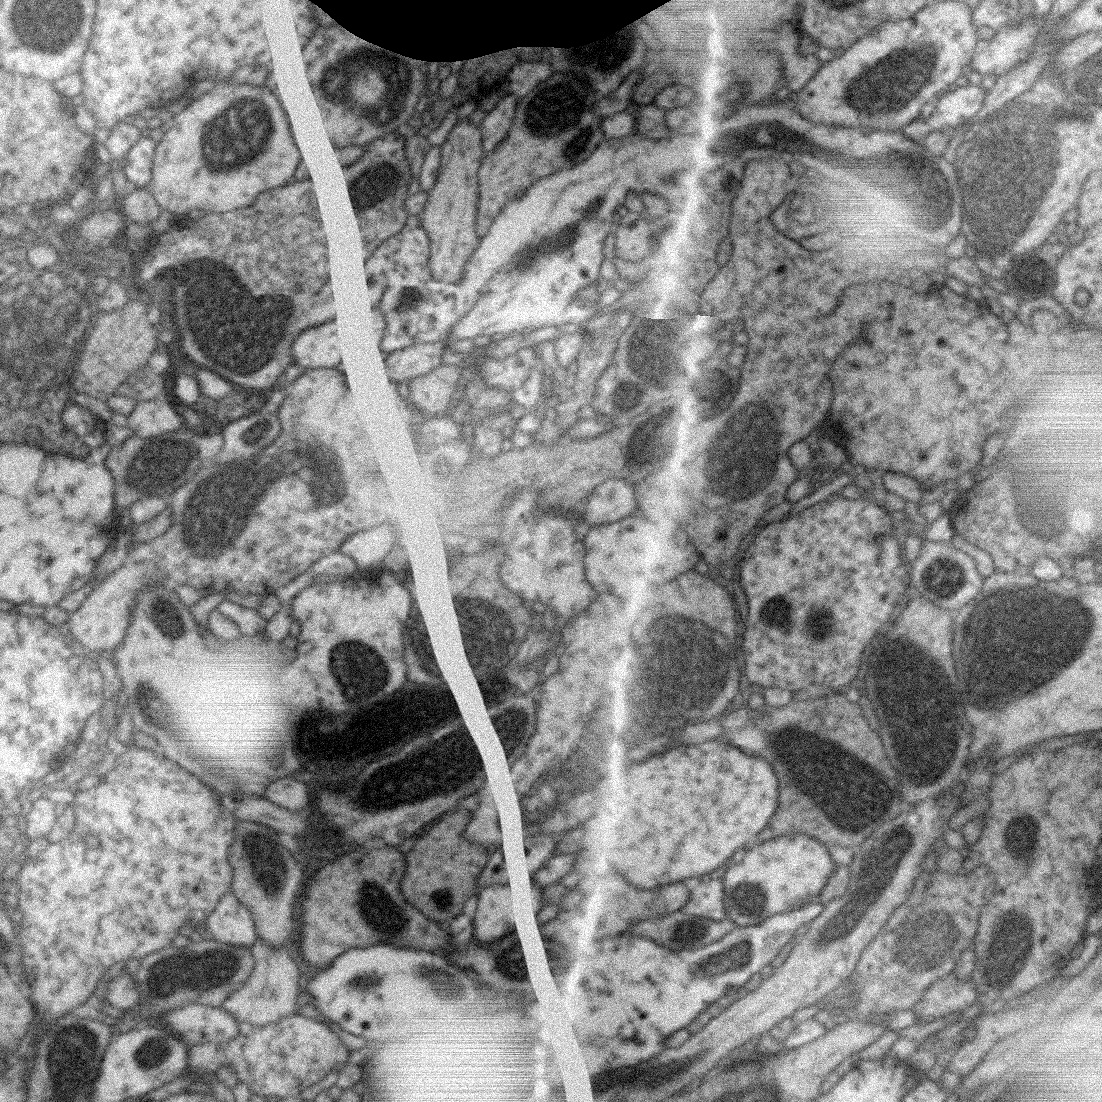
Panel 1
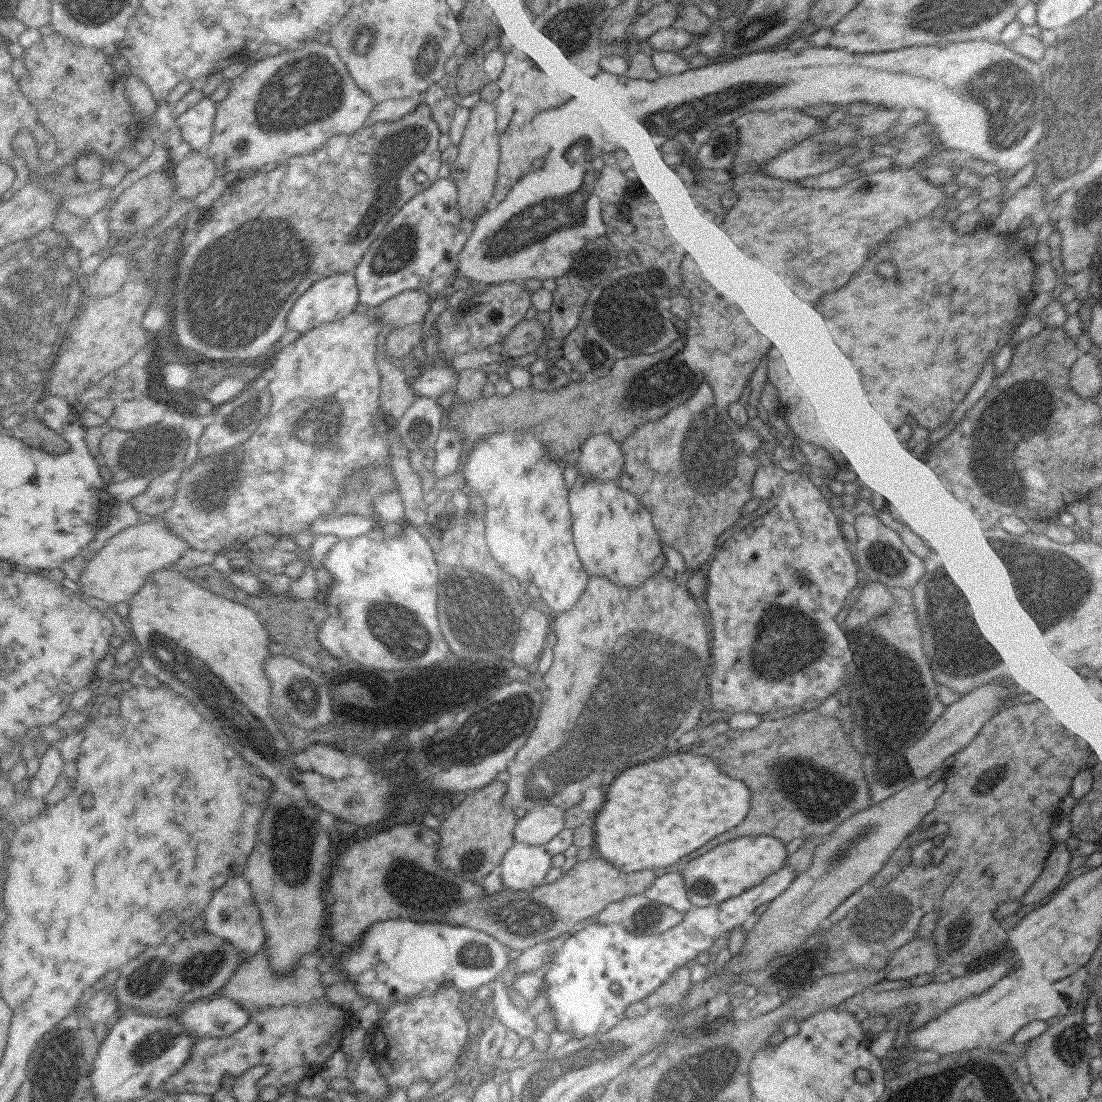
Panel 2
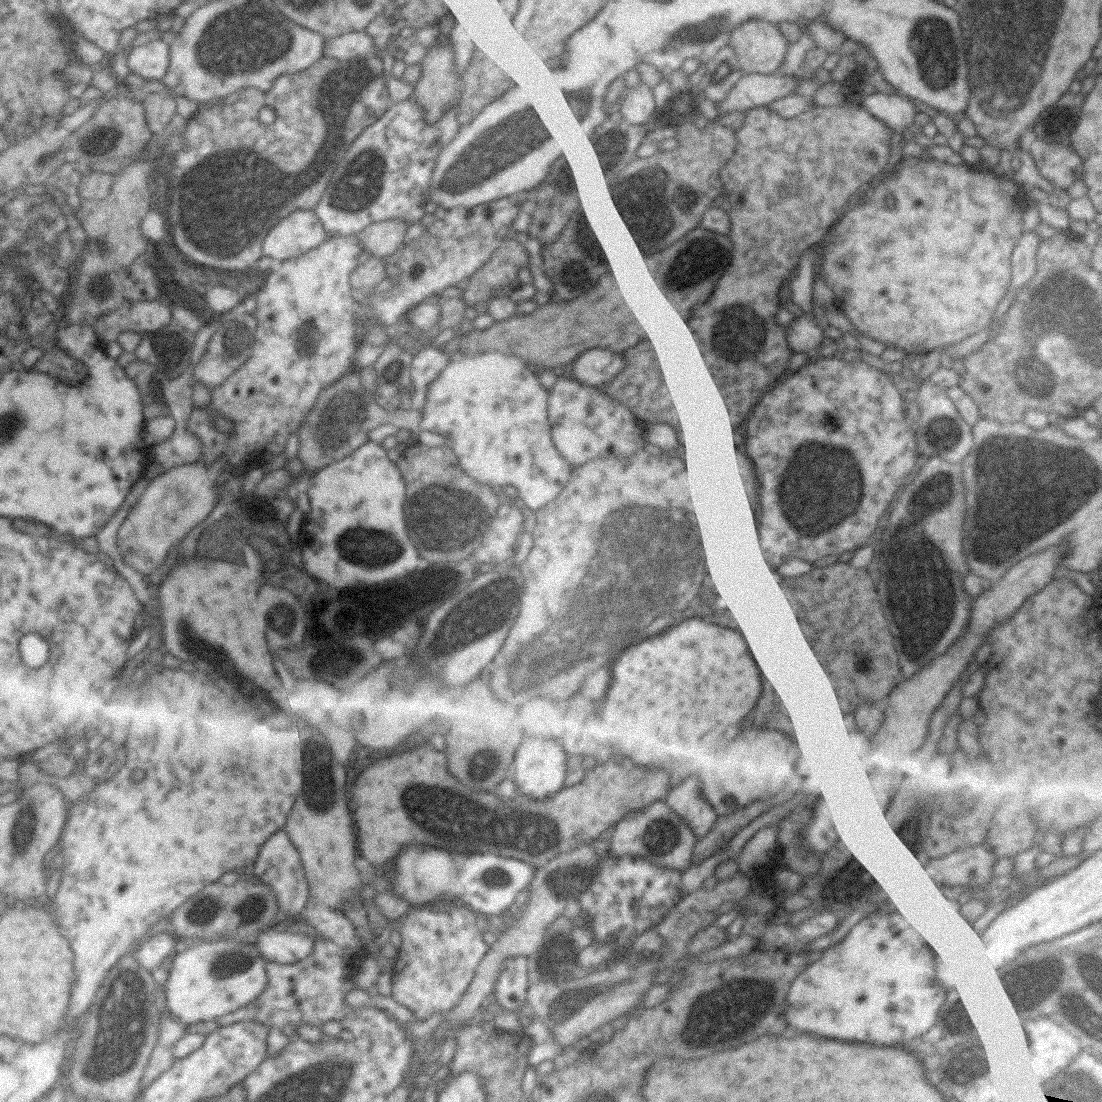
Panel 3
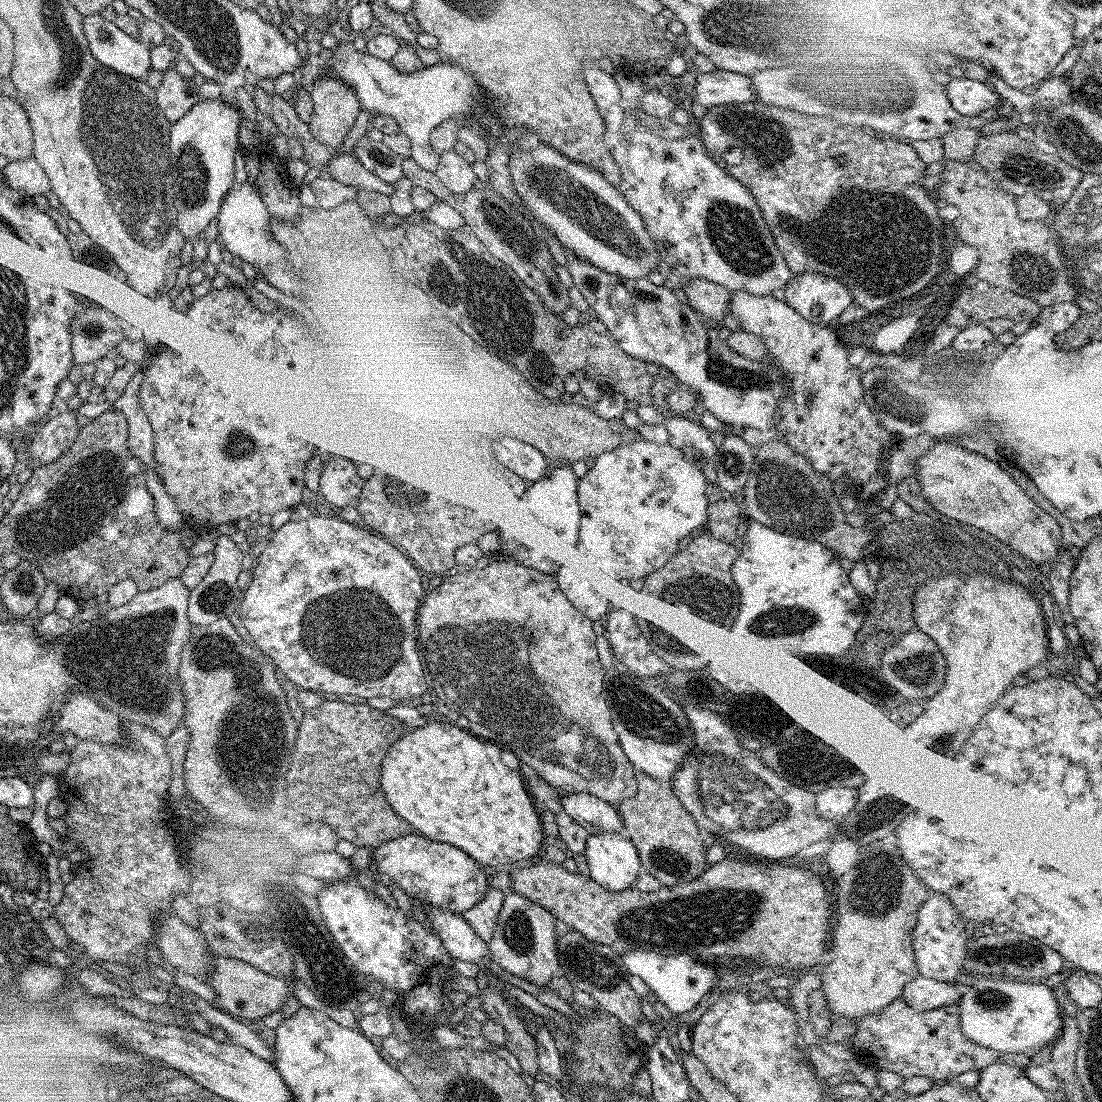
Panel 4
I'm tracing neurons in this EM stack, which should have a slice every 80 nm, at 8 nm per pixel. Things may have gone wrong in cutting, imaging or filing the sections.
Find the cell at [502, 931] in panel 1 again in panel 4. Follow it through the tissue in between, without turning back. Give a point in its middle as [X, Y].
[611, 858]

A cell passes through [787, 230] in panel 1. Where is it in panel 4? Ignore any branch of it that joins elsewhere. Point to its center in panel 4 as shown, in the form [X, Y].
[346, 169]

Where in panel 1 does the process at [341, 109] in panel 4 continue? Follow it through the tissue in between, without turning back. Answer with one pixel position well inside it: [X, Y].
[768, 301]

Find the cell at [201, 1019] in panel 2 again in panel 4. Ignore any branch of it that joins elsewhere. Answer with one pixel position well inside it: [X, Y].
[922, 995]

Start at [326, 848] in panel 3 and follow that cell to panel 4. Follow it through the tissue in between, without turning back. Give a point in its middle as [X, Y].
[876, 898]

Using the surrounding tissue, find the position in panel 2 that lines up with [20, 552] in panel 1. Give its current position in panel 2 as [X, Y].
[10, 527]

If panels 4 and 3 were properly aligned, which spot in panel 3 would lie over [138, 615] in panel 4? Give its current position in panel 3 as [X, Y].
[1018, 442]

